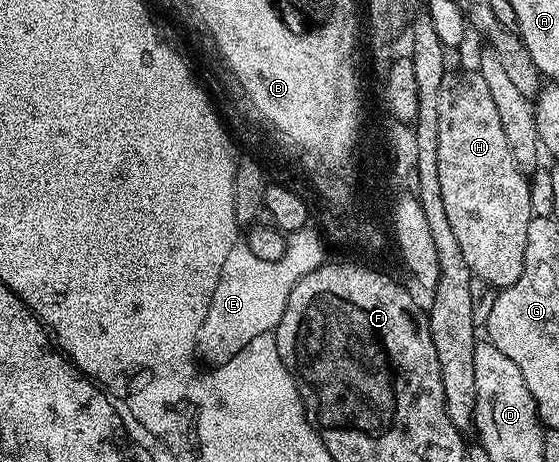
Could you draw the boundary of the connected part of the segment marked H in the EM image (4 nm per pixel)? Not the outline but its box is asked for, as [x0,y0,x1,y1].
[437,70,531,290]

